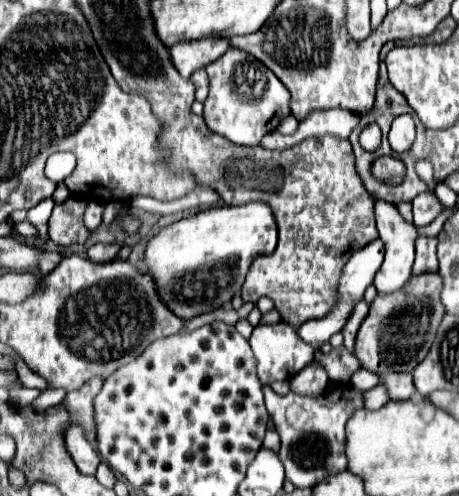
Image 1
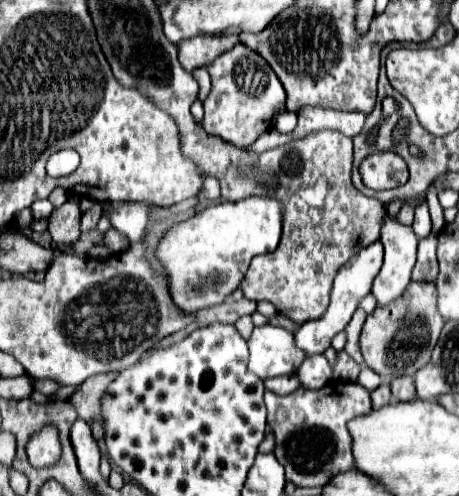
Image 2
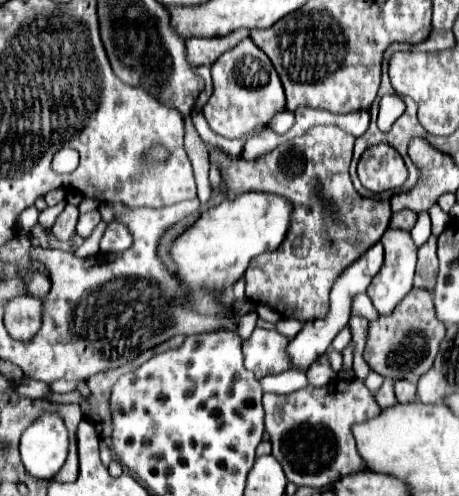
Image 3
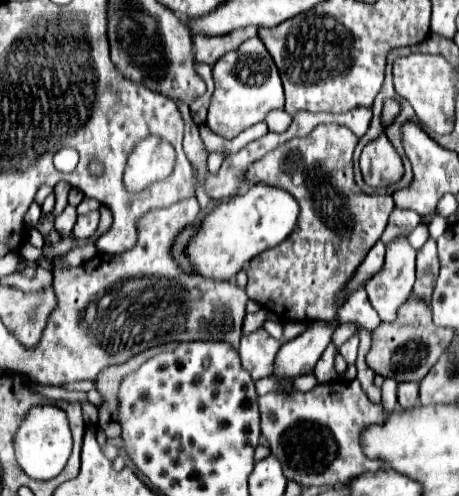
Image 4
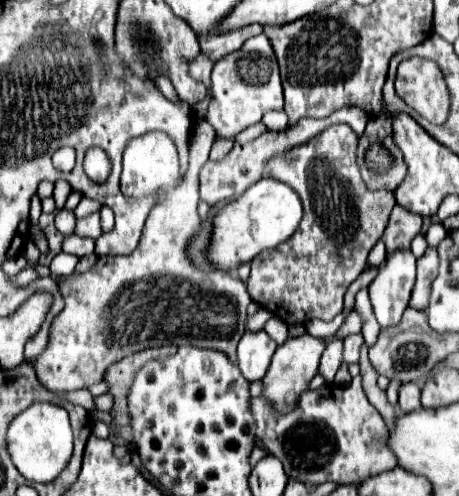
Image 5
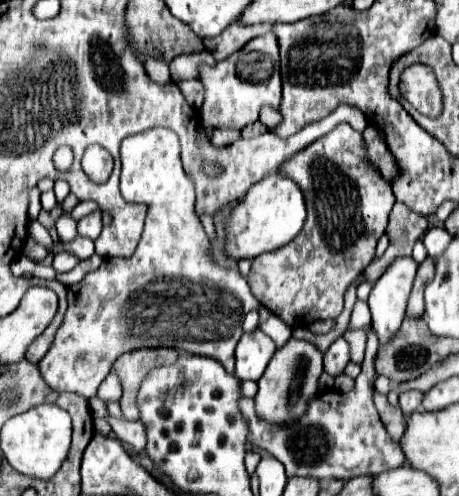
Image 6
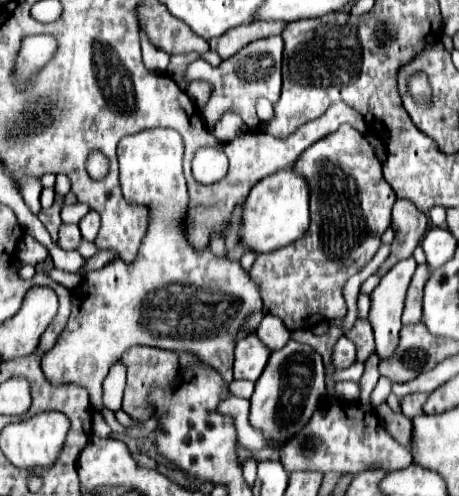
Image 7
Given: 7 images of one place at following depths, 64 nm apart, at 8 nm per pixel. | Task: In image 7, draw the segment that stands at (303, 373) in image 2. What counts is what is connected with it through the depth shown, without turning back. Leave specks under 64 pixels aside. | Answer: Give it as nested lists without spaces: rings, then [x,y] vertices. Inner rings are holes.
[[[342,336],[338,342],[336,342],[336,346],[334,346],[334,350],[332,350],[332,368],[334,370],[340,370],[340,368],[348,368],[352,362],[356,360],[356,348],[354,348],[354,344],[346,338],[346,336]]]

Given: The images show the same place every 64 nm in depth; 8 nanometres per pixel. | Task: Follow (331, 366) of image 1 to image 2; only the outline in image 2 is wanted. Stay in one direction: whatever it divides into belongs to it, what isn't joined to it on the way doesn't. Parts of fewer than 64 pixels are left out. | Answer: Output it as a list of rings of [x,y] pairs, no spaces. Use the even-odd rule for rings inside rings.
[[[342,350],[342,352],[338,352],[338,360],[332,366],[332,372],[334,372],[332,376],[334,376],[334,380],[356,380],[360,370],[362,368],[348,356],[348,352]]]

